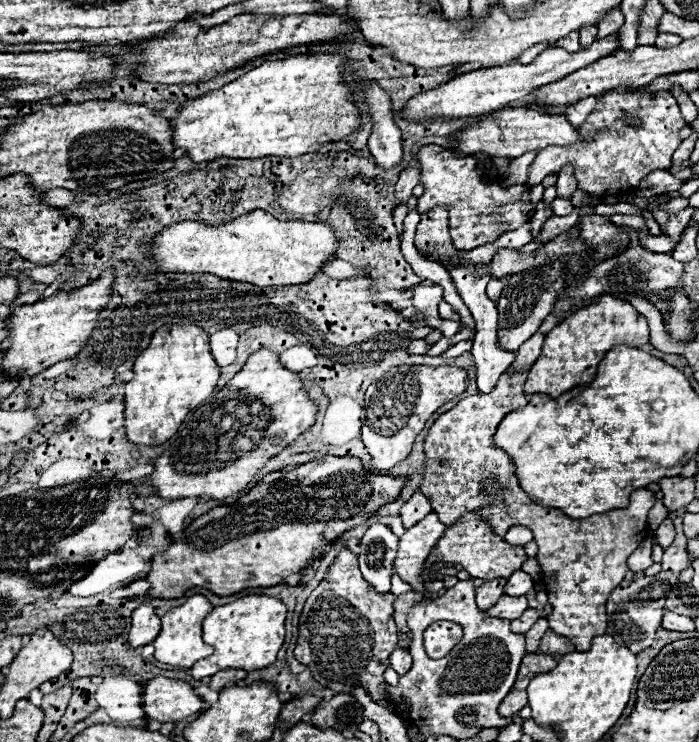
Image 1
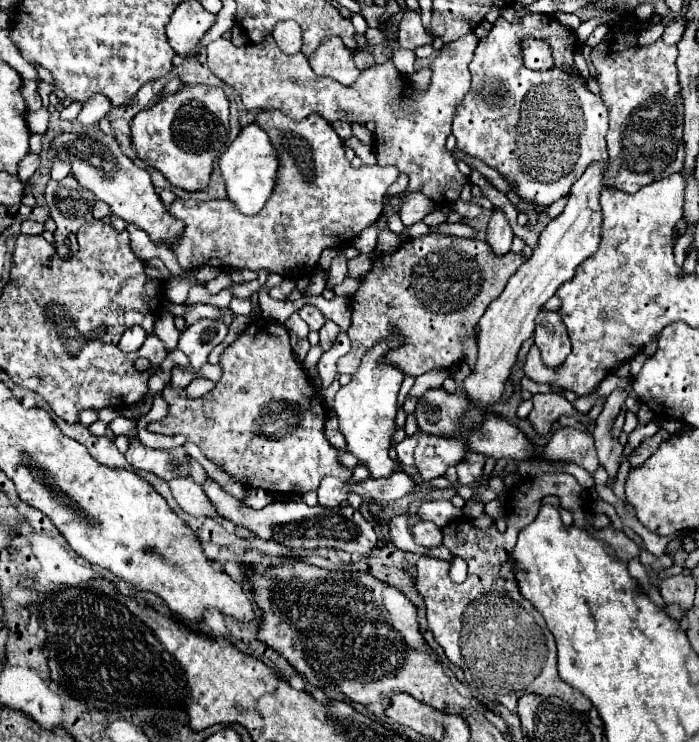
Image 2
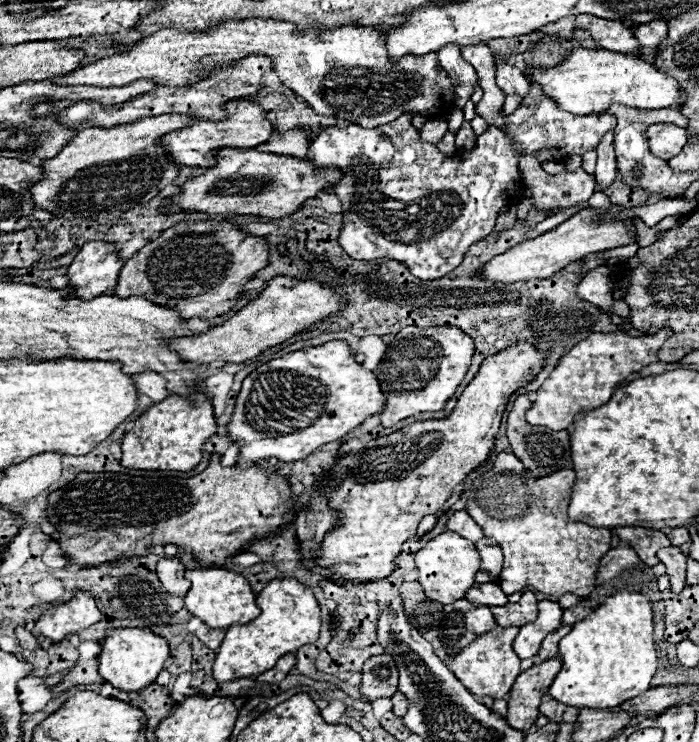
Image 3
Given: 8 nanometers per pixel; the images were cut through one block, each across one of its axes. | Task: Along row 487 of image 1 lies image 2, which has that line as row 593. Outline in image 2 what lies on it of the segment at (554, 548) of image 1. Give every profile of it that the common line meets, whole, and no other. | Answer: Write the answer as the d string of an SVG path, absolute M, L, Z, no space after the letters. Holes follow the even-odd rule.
M542 474L524 482L510 492L513 497L512 514L508 514L508 528L504 532L494 526L494 520L486 512L474 524L472 538L470 518L458 518L442 530L444 546L452 552L452 556L466 560L468 578L462 584L456 584L448 576L446 560L420 556L416 564L416 590L426 600L428 626L434 632L436 642L444 648L448 660L464 670L468 684L476 690L482 690L480 694L484 698L514 710L518 696L534 692L542 696L558 696L572 704L572 708L578 712L586 712L592 708L592 704L558 674L556 644L552 632L546 628L544 618L522 616L522 594L512 574L514 562L510 554L514 550L518 532L536 518L540 500L548 494L558 496L562 508L574 514L574 526L588 528L594 536L594 528L590 528L584 520L588 510L588 492L570 474Z

